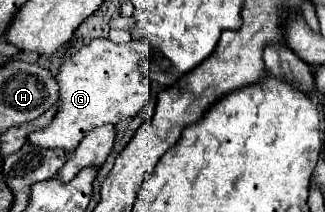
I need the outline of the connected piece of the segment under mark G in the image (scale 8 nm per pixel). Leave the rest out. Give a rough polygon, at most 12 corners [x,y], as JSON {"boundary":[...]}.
{"boundary":[[96,38],[62,64],[60,106],[28,142],[72,152],[150,96],[142,40]]}

